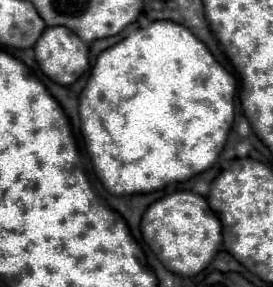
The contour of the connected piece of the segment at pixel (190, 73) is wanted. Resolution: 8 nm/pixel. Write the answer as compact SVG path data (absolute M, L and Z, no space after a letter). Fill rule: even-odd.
M154 21L102 51L80 93L80 133L104 189L112 195L152 193L212 167L234 119L234 93L236 79L190 29L172 21Z

